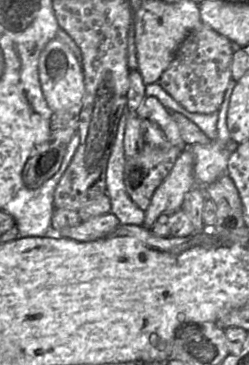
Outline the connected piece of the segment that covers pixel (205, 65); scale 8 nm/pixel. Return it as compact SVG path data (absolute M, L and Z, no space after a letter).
M199 24L181 43L171 64L157 83L178 104L191 113L218 112L232 79L233 54L233 43L228 38L205 24Z

